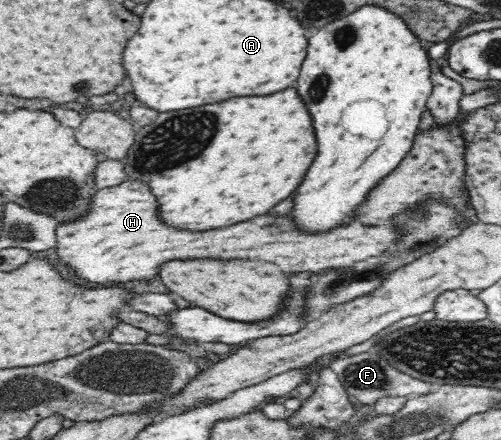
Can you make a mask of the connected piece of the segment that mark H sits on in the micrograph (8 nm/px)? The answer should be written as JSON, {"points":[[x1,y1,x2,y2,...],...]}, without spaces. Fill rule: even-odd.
{"points":[[462,112,455,119,447,121,447,123,437,123,436,119,431,121,431,125,427,129,420,129,415,135,415,143,413,149,409,151,409,155,405,155,405,159,399,163,399,167,395,167,395,171,391,175,387,175,387,179,381,179,377,183,377,187,373,191,369,191,369,197,365,199,365,203,361,203,355,211,355,217,341,225,335,227,331,231,321,231,321,233,301,233,295,223,291,221,291,217,283,215,283,217,273,217,273,215,257,215,255,219,249,219,245,223,235,223,231,227,223,227,223,229,211,229,211,231,185,231,185,229,175,229,169,227,167,223,161,221,159,217,159,203,153,195,151,188,143,183,140,179,128,179,119,185,106,187,96,191,97,195,92,197,90,210,81,219,68,221,59,224,57,231,57,253,59,259,63,263,67,263,77,277,89,281,89,283,127,283,127,281,150,280,158,278,160,267,172,260,185,259,204,259,204,258,220,258,220,259,263,259,269,263,279,265,279,269,283,273,299,273,299,271,321,271,327,267,351,267,357,261,363,261,367,257,377,257,383,253,391,253,395,249,397,239,389,237,389,229,393,231,393,217,407,211,407,209,415,209,417,205,420,208,424,203,431,199,441,200,447,206,453,206,457,210,456,225,461,231,471,225,474,220,472,217,469,204,467,204,467,189,464,185,464,177,466,176,465,150,466,141,462,135,461,124,467,112]]}

